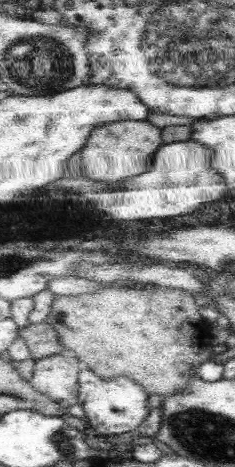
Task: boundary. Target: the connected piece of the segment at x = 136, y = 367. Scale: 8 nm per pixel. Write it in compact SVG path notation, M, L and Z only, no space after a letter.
M115 282L103 284L94 292L83 295L53 297L51 309L44 323L55 330L58 344L71 352L82 367L93 370L104 380L115 376L128 376L147 391L147 395L171 396L187 381L179 377L191 377L191 365L205 362L213 350L210 349L210 334L207 322L201 319L199 306L191 293L181 288L170 288L148 284L139 289L119 286Z

